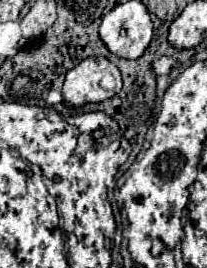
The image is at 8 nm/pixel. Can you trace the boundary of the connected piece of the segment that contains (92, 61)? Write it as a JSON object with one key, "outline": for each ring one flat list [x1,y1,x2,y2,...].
{"outline":[[88,57,66,73,64,103,80,107,114,97,122,89,120,69,106,57]]}

